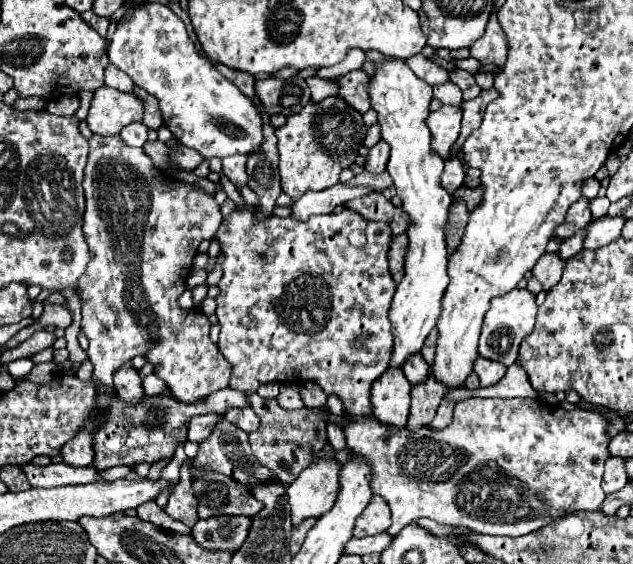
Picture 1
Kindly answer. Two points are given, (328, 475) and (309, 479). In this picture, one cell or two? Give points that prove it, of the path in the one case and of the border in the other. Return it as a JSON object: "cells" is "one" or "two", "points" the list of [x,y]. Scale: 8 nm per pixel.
{"cells":"one","points":[[321,469]]}

